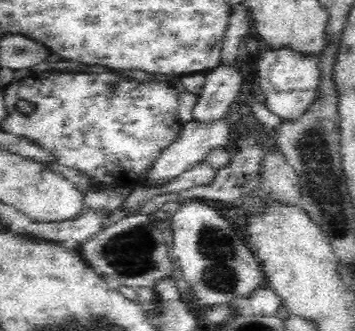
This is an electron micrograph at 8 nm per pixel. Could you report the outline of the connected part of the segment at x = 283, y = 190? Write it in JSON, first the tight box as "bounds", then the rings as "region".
{"bounds":[263,149,300,204],"region":[[[276,149],[268,153],[263,161],[263,184],[271,196],[285,204],[300,203],[299,176],[295,168],[287,161],[285,154]]]}

